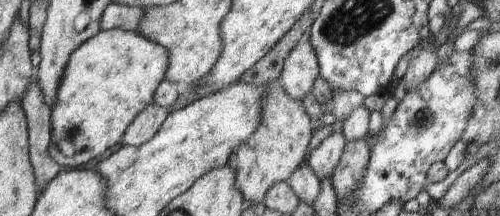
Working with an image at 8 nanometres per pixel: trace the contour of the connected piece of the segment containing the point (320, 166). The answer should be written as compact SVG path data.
M342 132L331 133L317 148L308 152L306 164L320 180L330 178L340 160L345 144L346 138Z

